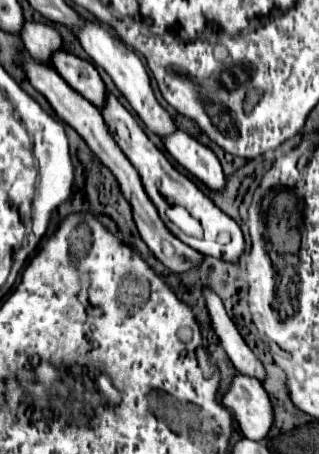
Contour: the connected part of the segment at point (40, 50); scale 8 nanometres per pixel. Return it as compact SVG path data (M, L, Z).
M30 20L24 22L20 38L22 38L24 48L30 54L30 58L40 64L46 64L46 66L52 66L52 56L62 46L60 34L54 26L30 22Z

